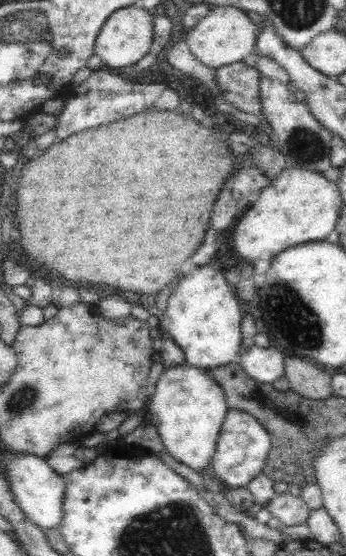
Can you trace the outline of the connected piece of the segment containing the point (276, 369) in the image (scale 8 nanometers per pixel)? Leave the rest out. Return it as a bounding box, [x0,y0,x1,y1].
[237,344,285,384]

